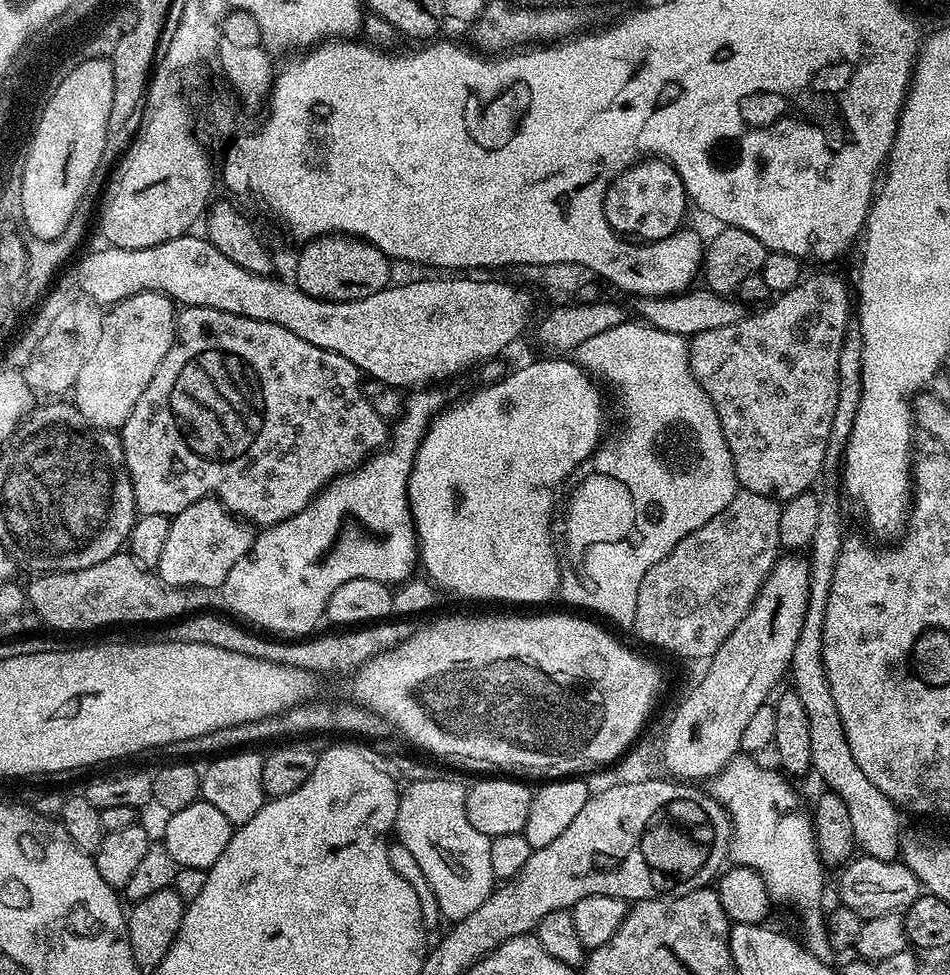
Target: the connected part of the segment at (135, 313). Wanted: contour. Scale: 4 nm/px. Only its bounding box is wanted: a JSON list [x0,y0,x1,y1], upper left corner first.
[74,292,177,430]

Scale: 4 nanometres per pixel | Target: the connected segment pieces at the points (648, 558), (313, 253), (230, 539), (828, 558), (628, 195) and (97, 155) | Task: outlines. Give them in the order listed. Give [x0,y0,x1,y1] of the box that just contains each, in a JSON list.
[[558,322,738,629],[294,236,393,300],[158,498,254,588],[790,488,902,860],[604,158,689,242],[22,58,114,240]]

